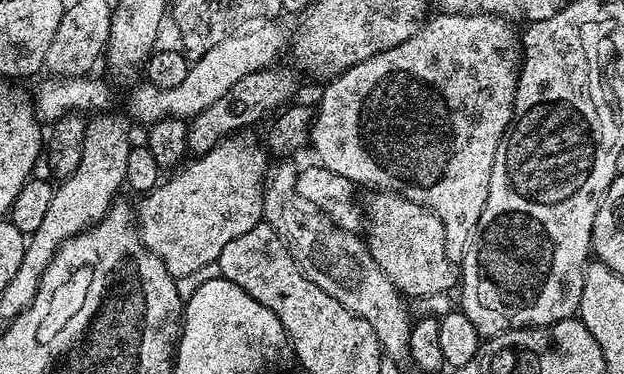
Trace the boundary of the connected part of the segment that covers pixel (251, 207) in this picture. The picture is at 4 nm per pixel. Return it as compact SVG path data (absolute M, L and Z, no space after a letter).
M228 138L213 150L196 155L191 165L188 163L172 175L176 175L172 180L164 179L158 188L146 193L140 199L143 201L139 208L137 204L139 237L150 252L161 258L171 276L183 277L216 263L221 250L225 250L233 238L241 238L241 234L253 230L253 226L263 220L263 185L269 171L268 153L262 147L254 148L243 140L235 139L239 138Z

